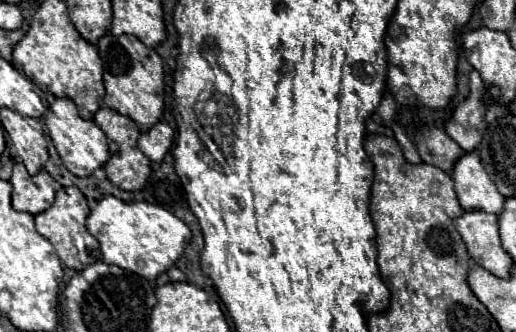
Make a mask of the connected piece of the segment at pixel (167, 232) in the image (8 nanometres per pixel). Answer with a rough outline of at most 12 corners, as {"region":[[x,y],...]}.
{"region":[[103,197],[87,217],[103,261],[165,273],[191,229],[163,207]]}

